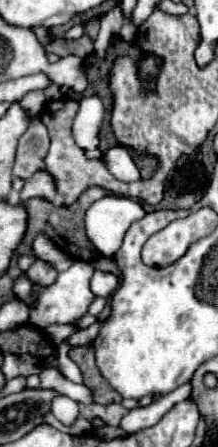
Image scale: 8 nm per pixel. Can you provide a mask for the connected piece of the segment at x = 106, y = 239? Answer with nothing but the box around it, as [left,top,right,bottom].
[86,197,146,257]

